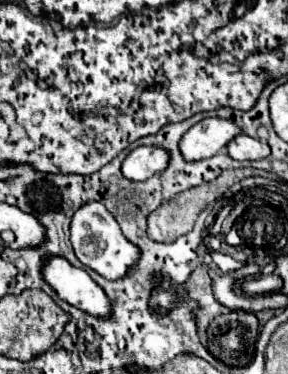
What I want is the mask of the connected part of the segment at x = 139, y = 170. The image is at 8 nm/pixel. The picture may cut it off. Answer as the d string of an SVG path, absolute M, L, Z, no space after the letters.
M136 147L122 161L122 175L130 181L146 181L168 167L168 153L158 147Z

